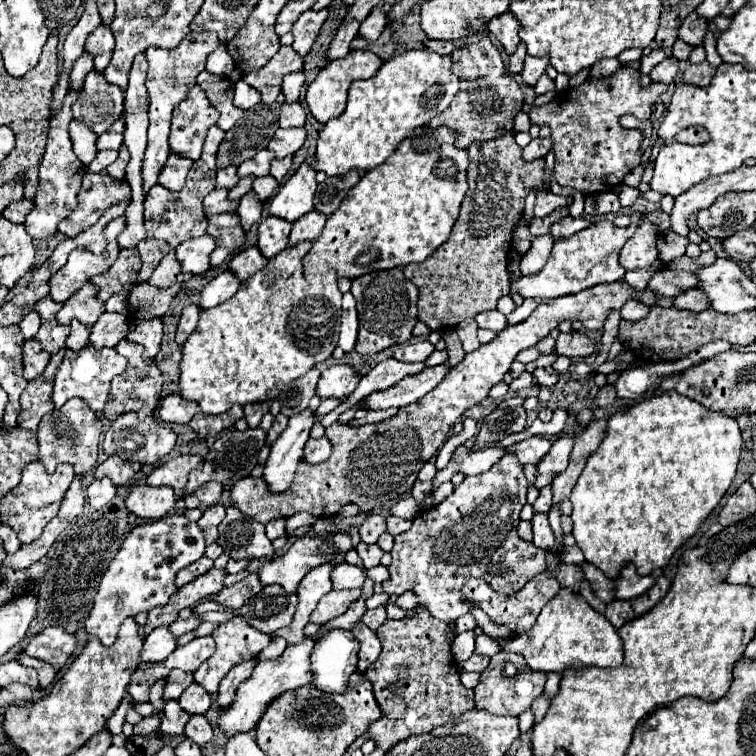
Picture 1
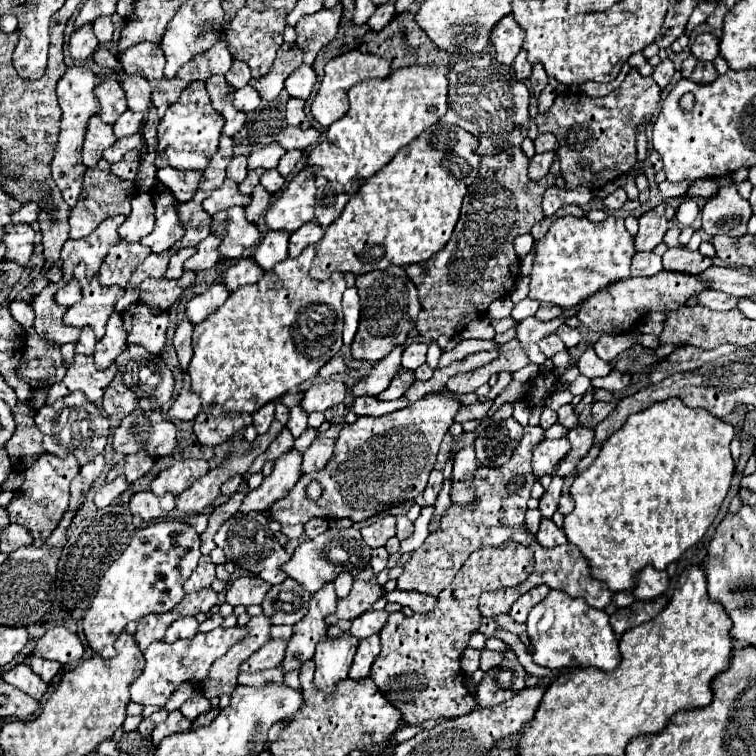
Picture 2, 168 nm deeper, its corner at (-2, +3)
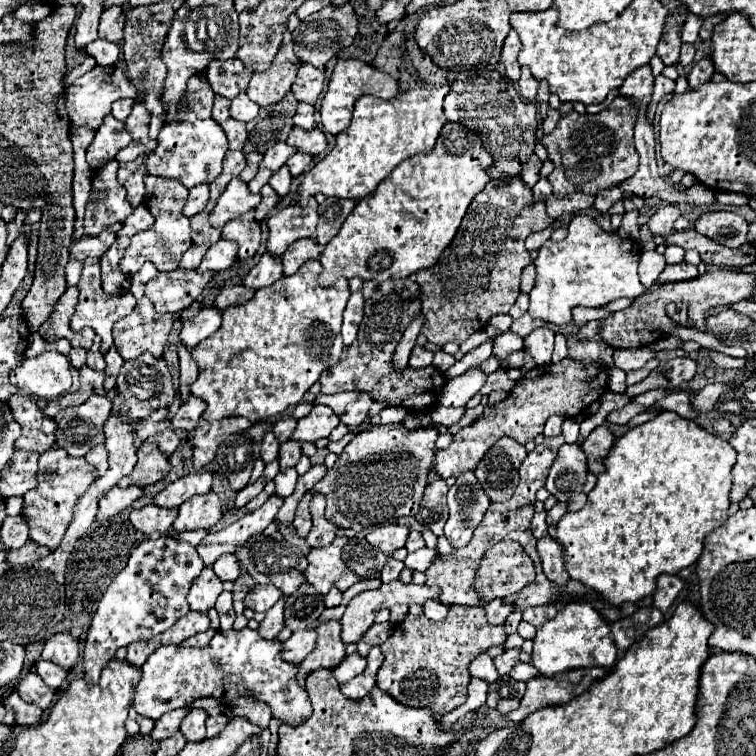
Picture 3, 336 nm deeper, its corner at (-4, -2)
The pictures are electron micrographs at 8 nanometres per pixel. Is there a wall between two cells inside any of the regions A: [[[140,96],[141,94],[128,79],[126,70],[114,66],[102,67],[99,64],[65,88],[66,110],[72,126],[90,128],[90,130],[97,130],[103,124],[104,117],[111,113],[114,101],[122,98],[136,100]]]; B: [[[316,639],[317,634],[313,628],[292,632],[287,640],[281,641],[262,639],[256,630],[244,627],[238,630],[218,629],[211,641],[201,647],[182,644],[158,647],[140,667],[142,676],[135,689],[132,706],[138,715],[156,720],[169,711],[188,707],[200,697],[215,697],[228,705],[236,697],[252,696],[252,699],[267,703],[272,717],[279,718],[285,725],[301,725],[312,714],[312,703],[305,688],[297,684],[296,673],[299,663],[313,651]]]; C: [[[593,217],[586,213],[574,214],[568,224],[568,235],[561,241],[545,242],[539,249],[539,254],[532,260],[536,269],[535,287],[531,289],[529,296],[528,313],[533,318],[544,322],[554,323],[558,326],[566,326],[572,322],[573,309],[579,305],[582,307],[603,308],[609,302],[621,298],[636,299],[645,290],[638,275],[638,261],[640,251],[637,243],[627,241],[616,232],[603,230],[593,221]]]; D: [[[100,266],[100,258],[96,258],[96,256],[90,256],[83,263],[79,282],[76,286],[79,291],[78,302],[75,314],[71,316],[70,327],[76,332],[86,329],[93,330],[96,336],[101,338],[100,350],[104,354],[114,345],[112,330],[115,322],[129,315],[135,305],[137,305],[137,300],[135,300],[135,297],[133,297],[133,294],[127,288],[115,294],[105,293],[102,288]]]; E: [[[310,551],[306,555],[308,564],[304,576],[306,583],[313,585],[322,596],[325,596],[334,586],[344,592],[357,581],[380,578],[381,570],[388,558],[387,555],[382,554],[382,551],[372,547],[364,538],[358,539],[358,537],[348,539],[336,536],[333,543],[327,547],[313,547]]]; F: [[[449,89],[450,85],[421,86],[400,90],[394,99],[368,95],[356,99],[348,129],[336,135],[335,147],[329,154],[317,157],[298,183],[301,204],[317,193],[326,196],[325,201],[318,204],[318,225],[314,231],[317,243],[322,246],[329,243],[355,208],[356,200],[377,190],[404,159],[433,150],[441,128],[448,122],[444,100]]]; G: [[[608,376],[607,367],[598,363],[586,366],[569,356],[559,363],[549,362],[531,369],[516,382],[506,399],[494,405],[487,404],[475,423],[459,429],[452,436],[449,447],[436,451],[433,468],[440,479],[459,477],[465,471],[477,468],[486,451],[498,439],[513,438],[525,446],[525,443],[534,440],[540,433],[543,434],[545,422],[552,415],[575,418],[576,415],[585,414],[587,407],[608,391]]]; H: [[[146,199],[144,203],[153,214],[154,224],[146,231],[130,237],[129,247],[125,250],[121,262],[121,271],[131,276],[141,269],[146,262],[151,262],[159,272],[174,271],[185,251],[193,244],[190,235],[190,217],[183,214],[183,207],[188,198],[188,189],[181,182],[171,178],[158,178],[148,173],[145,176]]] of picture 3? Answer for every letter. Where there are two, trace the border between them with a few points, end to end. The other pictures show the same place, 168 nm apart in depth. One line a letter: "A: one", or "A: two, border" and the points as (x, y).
A: one
B: two, border (281, 641), (280, 656), (297, 666)
C: one
D: one
E: one
F: two, border (326, 197), (348, 197), (355, 200)
G: one
H: one

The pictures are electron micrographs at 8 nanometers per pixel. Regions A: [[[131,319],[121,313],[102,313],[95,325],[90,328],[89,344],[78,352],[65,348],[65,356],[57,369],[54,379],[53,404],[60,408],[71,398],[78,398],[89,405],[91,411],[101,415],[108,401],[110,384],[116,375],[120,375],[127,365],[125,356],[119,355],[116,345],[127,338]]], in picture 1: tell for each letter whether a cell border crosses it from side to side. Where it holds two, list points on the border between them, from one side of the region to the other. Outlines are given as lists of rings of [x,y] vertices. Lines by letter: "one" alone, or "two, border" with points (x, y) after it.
A: two, border (89, 343), (98, 349), (104, 346), (114, 348)

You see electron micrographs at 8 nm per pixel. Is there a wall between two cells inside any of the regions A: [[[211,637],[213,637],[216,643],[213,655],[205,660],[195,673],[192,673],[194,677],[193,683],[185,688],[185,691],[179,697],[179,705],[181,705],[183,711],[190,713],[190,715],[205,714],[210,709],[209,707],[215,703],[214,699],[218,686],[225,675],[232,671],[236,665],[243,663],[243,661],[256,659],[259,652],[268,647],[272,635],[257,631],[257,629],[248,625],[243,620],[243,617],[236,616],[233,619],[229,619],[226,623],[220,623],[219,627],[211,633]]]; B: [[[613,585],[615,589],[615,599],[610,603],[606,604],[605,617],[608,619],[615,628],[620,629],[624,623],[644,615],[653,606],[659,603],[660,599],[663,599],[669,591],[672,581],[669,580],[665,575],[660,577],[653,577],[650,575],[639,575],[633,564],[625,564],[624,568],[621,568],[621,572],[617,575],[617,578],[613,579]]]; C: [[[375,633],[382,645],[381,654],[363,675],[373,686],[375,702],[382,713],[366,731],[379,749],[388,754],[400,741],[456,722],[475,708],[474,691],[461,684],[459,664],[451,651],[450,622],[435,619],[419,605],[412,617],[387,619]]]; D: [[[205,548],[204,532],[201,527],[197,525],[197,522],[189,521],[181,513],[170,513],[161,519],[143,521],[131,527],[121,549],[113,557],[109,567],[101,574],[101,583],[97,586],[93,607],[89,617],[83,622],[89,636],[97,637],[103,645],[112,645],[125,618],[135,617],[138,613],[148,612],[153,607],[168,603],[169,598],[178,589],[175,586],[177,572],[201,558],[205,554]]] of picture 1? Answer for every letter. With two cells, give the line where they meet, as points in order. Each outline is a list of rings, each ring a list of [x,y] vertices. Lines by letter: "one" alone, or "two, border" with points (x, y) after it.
A: two, border (193, 680), (196, 680), (213, 700)
B: two, border (656, 578), (653, 584), (640, 594), (630, 598), (617, 599)
C: one
D: one

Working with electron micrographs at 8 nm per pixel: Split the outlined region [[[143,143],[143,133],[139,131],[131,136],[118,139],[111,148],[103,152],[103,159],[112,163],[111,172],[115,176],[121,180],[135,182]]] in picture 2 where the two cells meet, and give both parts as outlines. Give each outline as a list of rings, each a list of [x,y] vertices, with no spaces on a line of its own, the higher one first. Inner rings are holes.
[[[141,131],[131,136],[123,137],[115,141],[111,148],[103,152],[103,159],[110,163],[120,162],[123,156],[133,149],[143,148],[143,133]]]
[[[133,149],[127,152],[120,162],[112,163],[111,172],[121,180],[134,183],[140,166],[140,151],[141,149]]]

